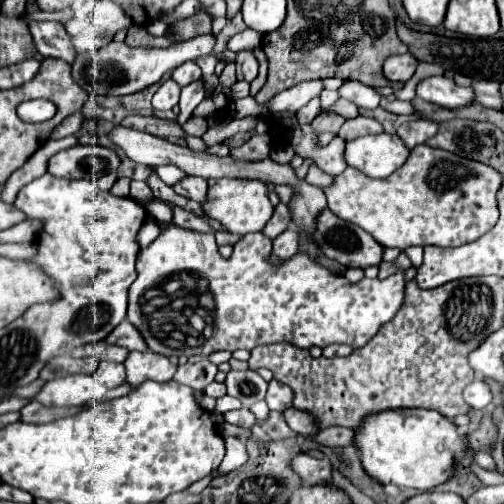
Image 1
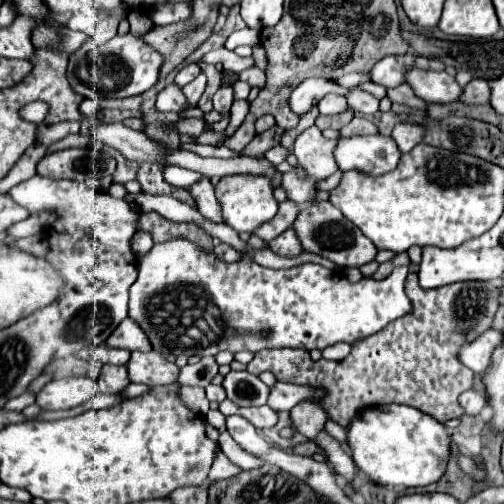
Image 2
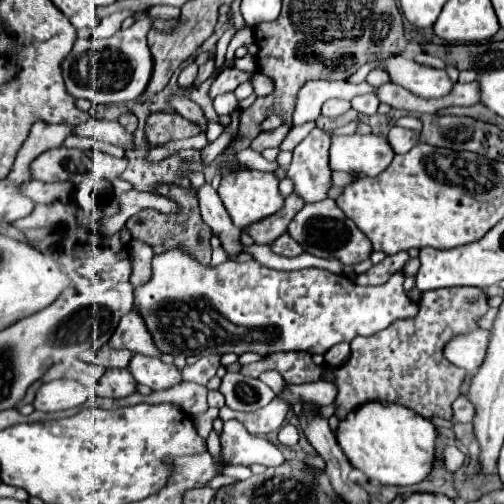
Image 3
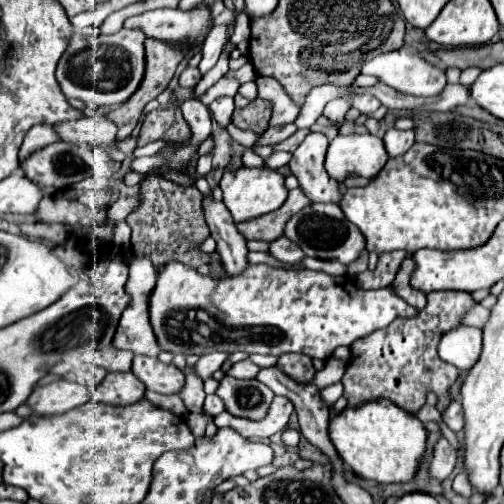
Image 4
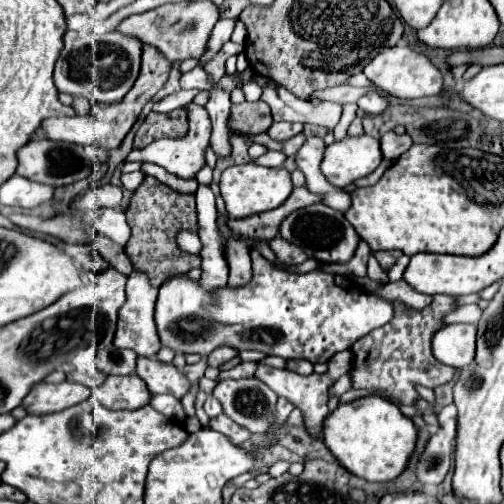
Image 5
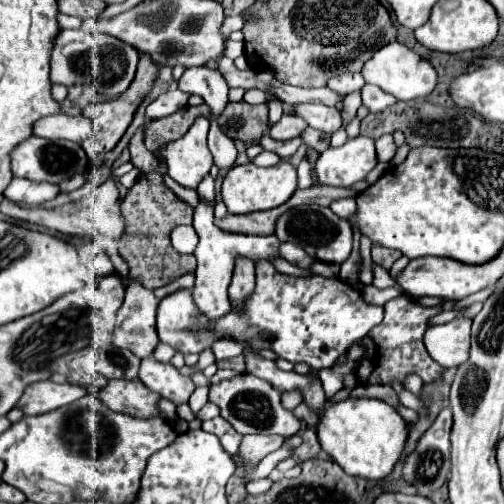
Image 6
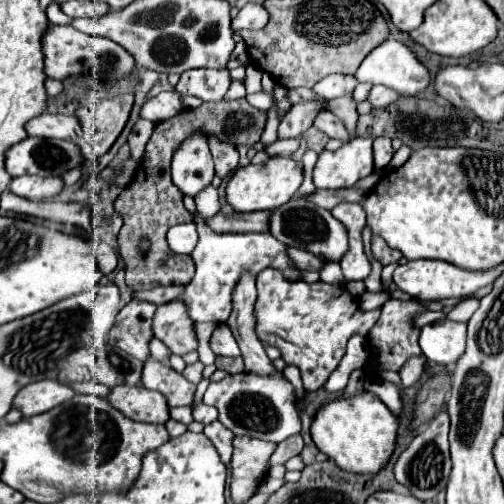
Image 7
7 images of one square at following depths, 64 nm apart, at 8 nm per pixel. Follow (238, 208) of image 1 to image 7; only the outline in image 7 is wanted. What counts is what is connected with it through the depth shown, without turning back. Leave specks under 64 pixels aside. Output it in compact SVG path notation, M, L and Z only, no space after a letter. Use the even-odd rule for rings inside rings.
M270 156L266 162L262 164L248 164L238 168L226 188L226 198L228 204L236 210L236 212L256 212L256 210L274 210L282 204L286 204L296 190L300 188L304 180L302 174L302 164L286 158L286 156Z

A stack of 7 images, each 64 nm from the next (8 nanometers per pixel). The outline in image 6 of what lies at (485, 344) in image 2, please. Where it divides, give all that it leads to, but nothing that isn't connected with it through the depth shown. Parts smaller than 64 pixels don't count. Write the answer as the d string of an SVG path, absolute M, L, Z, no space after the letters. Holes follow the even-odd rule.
M454 318L448 324L428 326L424 334L424 346L432 360L444 368L466 362L470 348L470 324L470 320Z

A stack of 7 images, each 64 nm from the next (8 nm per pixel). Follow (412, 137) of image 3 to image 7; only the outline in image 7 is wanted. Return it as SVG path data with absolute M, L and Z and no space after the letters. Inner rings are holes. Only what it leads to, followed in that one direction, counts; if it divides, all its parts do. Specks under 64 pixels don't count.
M376 138L374 140L374 170L384 170L394 156L390 138Z

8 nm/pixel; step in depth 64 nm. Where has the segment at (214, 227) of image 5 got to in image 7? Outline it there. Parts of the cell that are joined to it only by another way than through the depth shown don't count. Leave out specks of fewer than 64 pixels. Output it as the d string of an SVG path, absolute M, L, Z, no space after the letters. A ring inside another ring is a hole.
M194 218L198 226L198 246L190 254L196 264L196 274L192 282L178 296L188 308L188 318L192 322L216 322L224 324L232 312L232 292L244 272L258 276L264 268L274 268L284 274L286 280L300 280L300 270L288 256L288 246L280 244L270 232L260 234L216 234L212 232L202 218Z

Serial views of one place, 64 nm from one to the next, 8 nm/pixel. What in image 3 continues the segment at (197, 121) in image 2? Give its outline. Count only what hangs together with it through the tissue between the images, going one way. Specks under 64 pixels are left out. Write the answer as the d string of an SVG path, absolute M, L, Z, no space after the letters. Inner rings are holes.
M154 112L146 118L146 142L162 144L176 138L190 138L200 133L195 124L190 124L176 112Z

